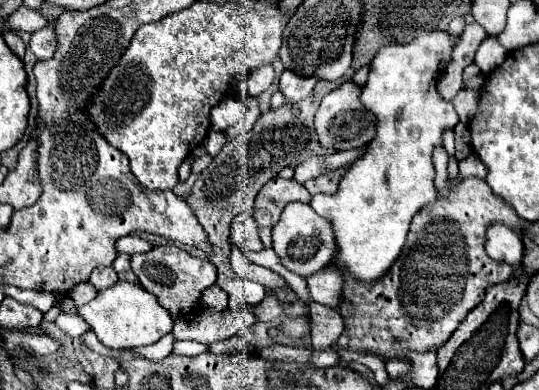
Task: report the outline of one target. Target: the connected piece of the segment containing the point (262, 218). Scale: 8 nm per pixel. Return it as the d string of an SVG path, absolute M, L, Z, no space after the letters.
M272 178L268 180L254 202L254 218L258 226L274 226L280 220L282 210L290 202L310 202L310 192L296 180Z

